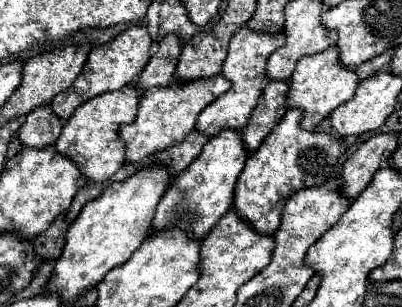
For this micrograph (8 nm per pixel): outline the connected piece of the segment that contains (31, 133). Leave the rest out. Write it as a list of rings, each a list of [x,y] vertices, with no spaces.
[[[51,104],[39,106],[31,110],[31,114],[27,114],[27,118],[23,120],[23,126],[19,130],[19,140],[23,146],[29,148],[51,146],[57,142],[63,124],[65,120],[51,110]]]

